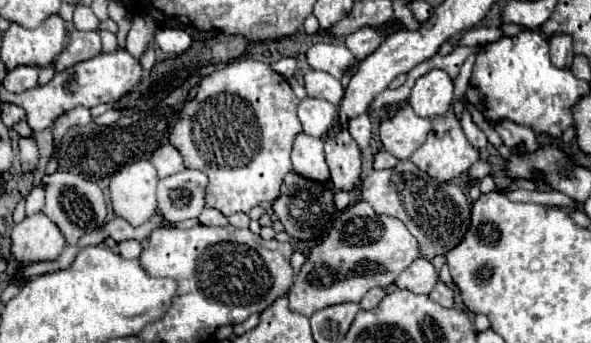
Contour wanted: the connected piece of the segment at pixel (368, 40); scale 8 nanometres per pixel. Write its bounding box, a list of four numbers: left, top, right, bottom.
[345,26,381,60]

